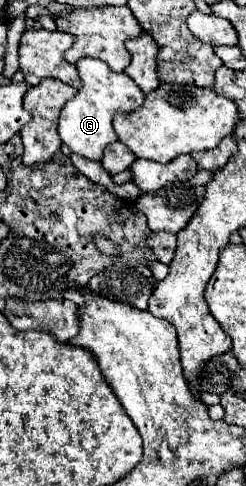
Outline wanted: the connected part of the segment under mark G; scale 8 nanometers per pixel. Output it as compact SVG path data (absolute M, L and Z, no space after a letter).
M84 57L76 63L76 69L80 73L82 87L78 95L72 97L60 111L58 133L62 141L72 149L72 153L90 161L100 161L104 149L118 141L118 135L112 127L112 117L116 113L130 115L138 111L144 103L144 93L140 87L136 87L136 83L132 83L132 79L128 79L126 73L112 73L112 69L100 59Z

